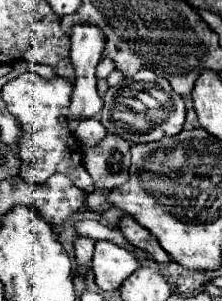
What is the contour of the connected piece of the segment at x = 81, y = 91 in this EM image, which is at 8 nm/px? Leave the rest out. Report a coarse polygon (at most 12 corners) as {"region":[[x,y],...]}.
{"region":[[74,25],[76,83],[68,119],[96,117],[96,65],[106,35],[94,25]]}

